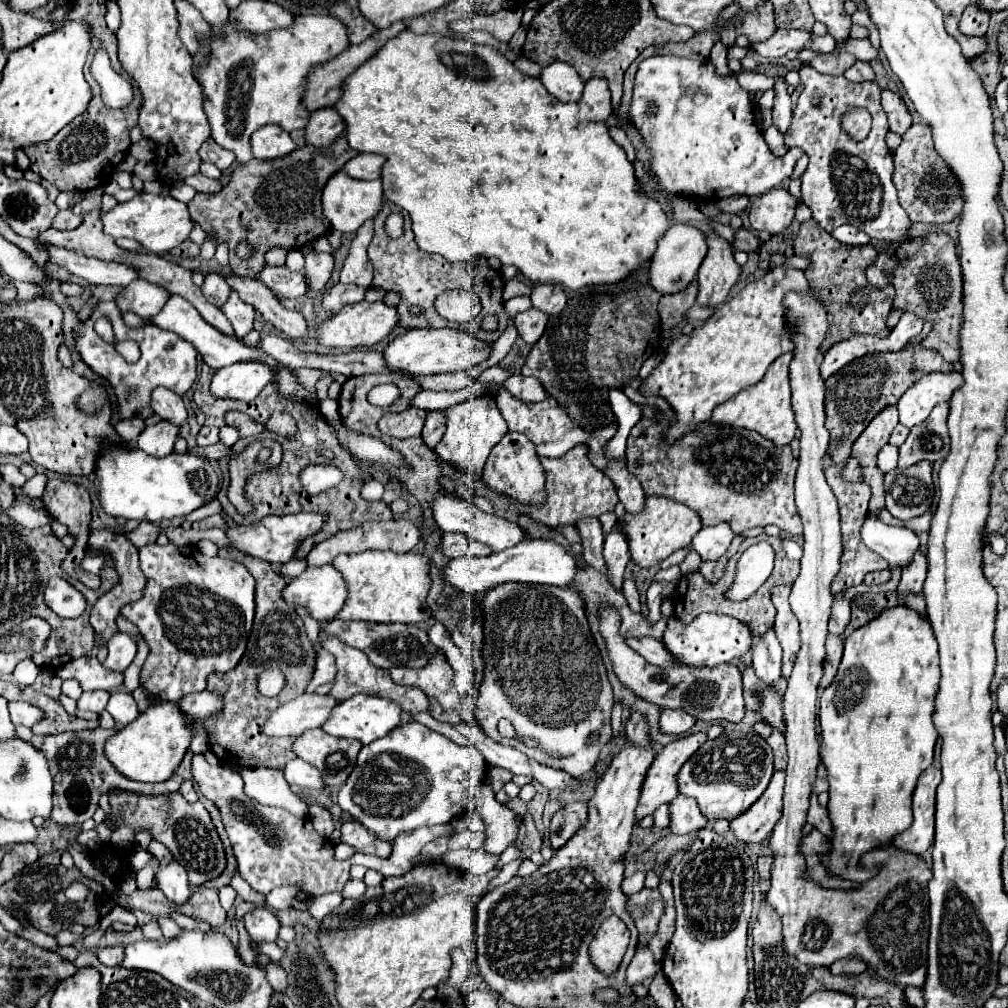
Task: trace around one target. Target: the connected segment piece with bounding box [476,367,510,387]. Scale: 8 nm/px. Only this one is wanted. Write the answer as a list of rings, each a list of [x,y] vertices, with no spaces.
[[[488,367],[486,371],[480,373],[480,377],[478,377],[476,381],[494,381],[494,383],[498,383],[498,385],[502,387],[502,383],[504,383],[504,379],[506,379],[508,375],[510,375],[510,373],[508,373],[506,369],[502,369],[502,367]]]

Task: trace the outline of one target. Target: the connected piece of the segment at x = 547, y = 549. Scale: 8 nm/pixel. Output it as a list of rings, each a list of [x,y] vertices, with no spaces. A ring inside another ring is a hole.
[[[528,539],[528,543],[520,543],[520,547],[512,547],[512,551],[500,551],[488,557],[456,557],[446,565],[444,577],[452,587],[464,593],[484,593],[492,585],[508,581],[572,587],[576,571],[578,565],[574,557],[560,543],[548,539]]]

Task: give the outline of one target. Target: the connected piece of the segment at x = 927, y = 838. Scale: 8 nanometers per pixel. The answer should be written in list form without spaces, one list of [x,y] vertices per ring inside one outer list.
[[[928,767],[916,783],[916,789],[912,793],[912,811],[914,811],[914,823],[894,835],[892,845],[910,851],[916,855],[922,855],[932,843],[934,843],[934,797],[936,797],[936,787],[940,783],[942,775],[940,769]]]

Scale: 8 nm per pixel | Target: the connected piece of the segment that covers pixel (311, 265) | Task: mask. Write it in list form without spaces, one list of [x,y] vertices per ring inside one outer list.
[[[310,251],[304,255],[306,265],[304,265],[304,273],[308,277],[308,287],[310,291],[322,291],[324,285],[328,283],[332,269],[334,269],[334,257],[330,253],[318,253],[318,251]]]

